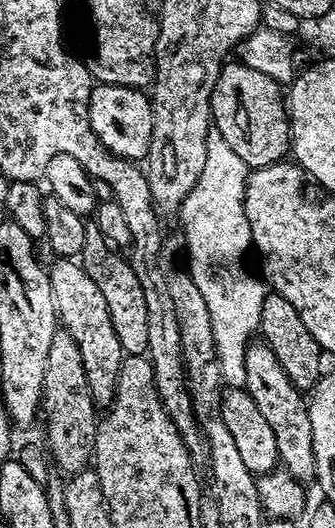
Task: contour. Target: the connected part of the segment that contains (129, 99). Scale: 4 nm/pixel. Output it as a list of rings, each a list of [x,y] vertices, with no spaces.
[[[96,83],[88,102],[90,129],[100,144],[123,159],[144,161],[152,136],[152,101],[143,90],[109,83]]]

